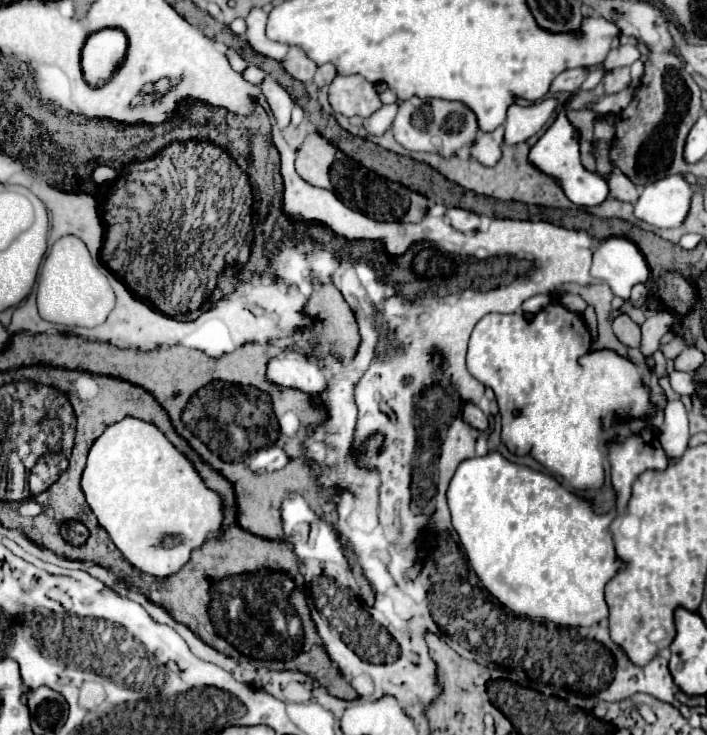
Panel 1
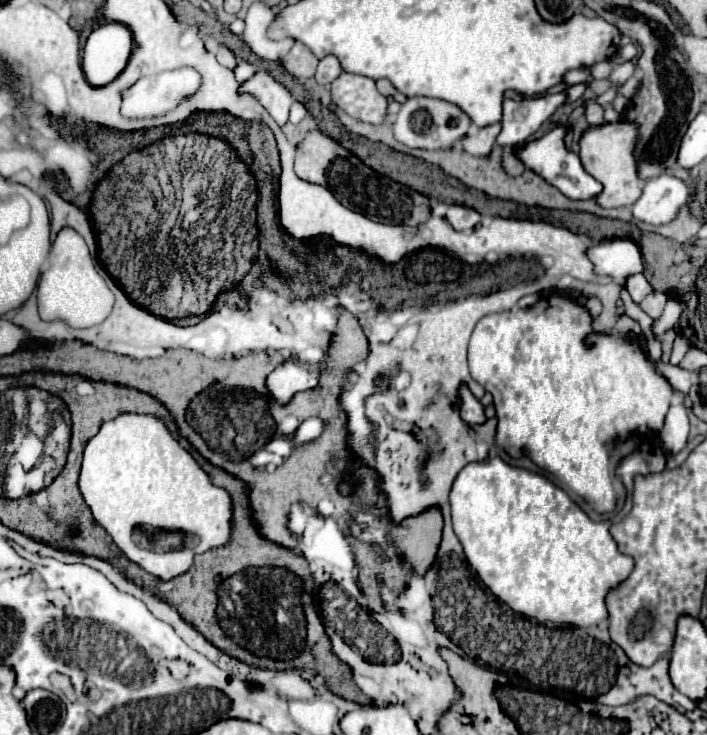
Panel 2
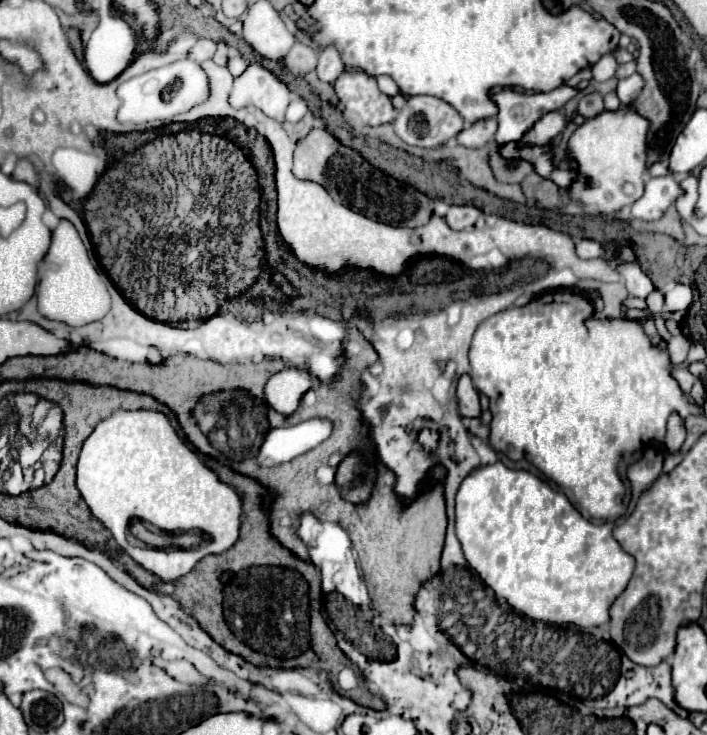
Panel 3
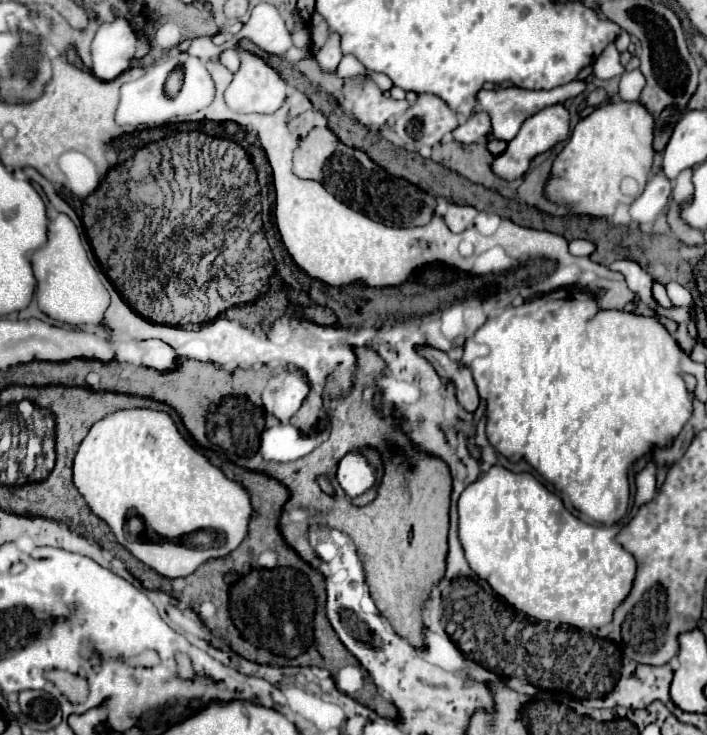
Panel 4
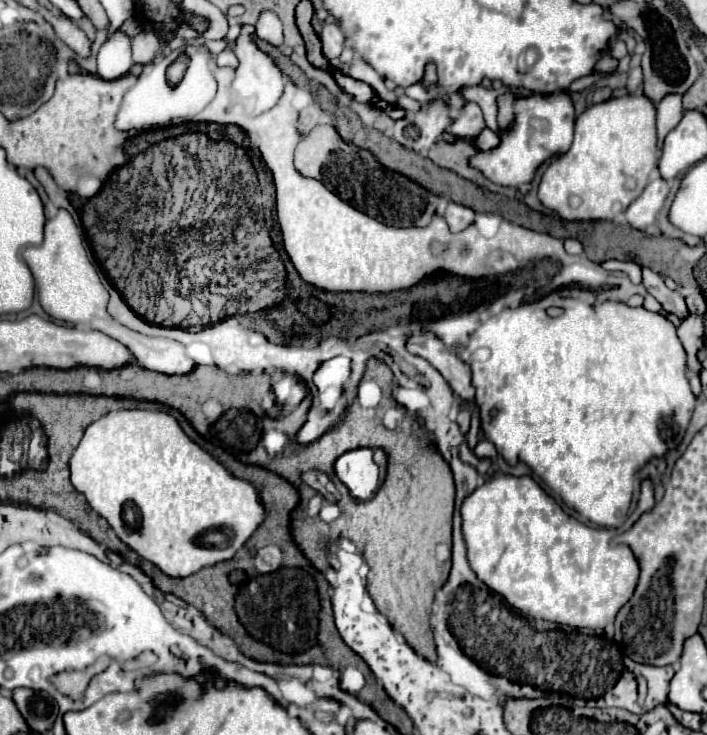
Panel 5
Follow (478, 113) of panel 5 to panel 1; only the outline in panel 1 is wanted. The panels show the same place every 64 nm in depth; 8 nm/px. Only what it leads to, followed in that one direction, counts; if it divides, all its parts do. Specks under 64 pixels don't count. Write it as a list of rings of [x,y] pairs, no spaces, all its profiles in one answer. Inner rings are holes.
[[[498,126],[498,130],[492,130],[490,134],[478,134],[478,138],[468,146],[470,156],[482,162],[484,166],[494,166],[502,154],[500,152],[502,134],[504,134],[504,126]]]

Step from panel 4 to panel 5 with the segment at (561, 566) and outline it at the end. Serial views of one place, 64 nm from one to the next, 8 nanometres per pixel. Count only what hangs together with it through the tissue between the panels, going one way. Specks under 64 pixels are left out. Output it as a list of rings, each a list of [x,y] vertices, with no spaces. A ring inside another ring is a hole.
[[[494,476],[490,482],[486,482],[484,486],[476,488],[462,504],[462,532],[464,532],[464,540],[468,546],[468,562],[472,566],[472,570],[476,572],[478,578],[482,578],[482,582],[486,582],[486,586],[494,592],[498,592],[500,596],[506,598],[506,602],[514,608],[518,608],[524,614],[530,614],[534,618],[542,618],[548,622],[556,622],[556,624],[564,624],[564,626],[572,626],[572,628],[590,628],[590,630],[602,630],[608,624],[614,622],[618,610],[632,598],[634,590],[636,590],[636,582],[638,582],[638,574],[640,574],[640,566],[638,560],[634,558],[634,552],[630,550],[630,546],[626,544],[616,544],[610,542],[612,540],[612,530],[606,528],[590,528],[582,522],[578,522],[576,518],[568,516],[532,478],[522,476],[522,478],[514,478],[514,476]]]

